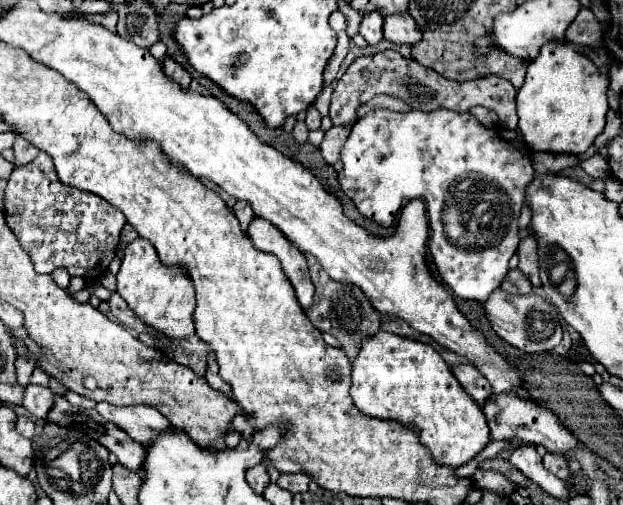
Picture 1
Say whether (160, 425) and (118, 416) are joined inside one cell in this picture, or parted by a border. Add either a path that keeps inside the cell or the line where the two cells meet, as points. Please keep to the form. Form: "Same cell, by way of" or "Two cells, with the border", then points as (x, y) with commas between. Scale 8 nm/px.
Same cell, by way of (139, 421)

